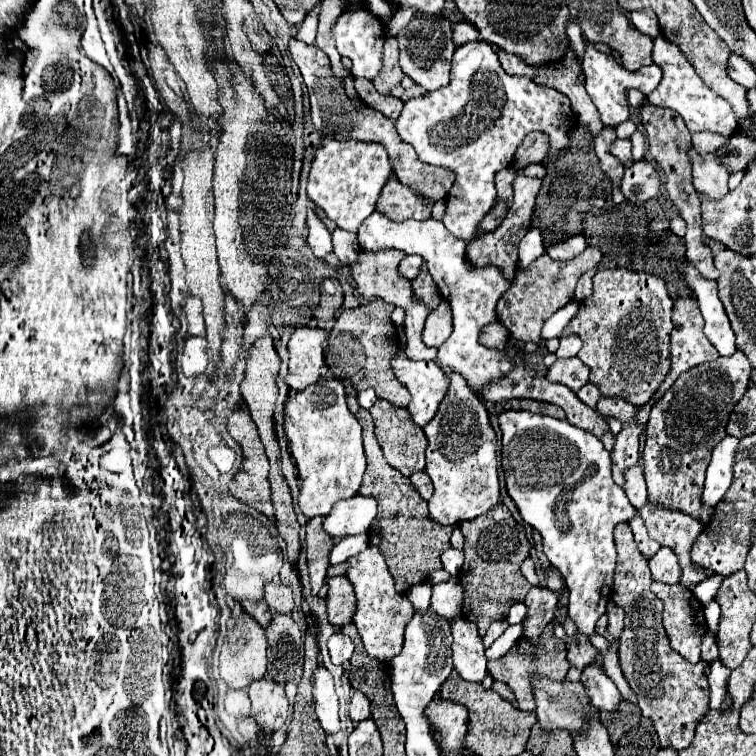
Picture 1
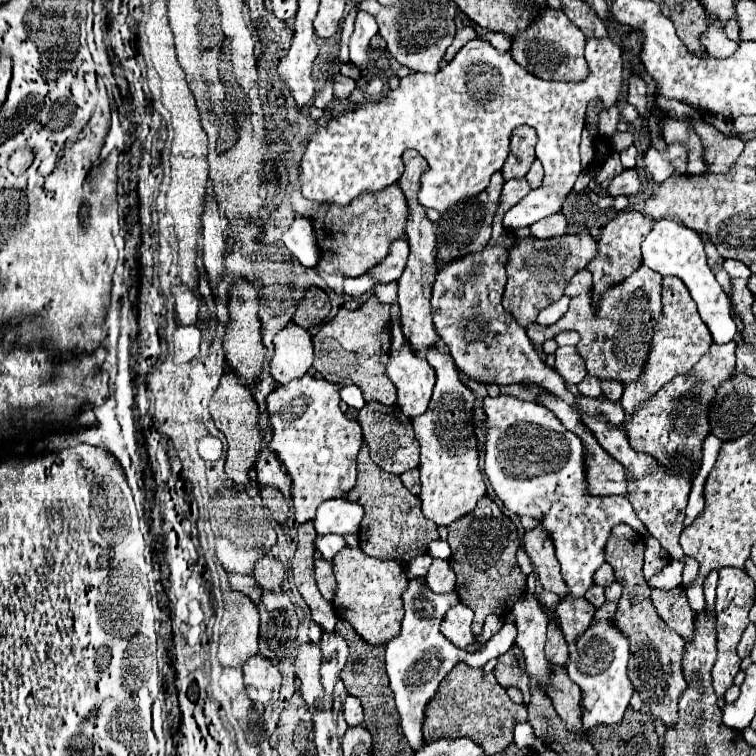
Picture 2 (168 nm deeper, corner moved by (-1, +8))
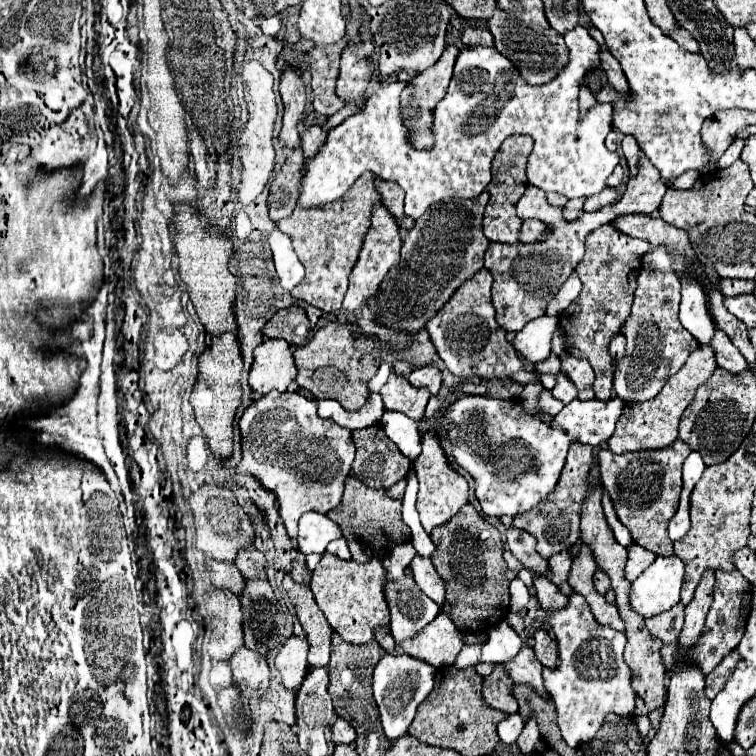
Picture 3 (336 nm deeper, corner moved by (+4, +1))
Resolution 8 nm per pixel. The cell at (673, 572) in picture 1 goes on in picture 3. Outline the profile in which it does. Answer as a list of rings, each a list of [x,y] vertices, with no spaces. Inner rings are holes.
[[[631,544],[627,550],[629,550],[629,560],[625,566],[625,576],[627,576],[627,580],[633,582],[641,572],[645,572],[655,562],[655,554],[647,552],[645,548],[641,548],[637,544]]]

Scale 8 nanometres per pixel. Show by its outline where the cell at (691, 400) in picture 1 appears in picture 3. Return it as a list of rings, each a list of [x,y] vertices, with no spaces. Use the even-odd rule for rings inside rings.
[[[699,346],[685,362],[685,366],[667,380],[663,390],[647,402],[631,402],[625,404],[625,410],[617,422],[615,434],[609,438],[609,450],[615,454],[625,454],[625,452],[637,452],[637,450],[663,450],[671,446],[677,436],[679,436],[679,418],[683,410],[691,404],[691,398],[695,398],[695,390],[711,378],[715,372],[717,362],[715,362],[715,352],[711,346]]]

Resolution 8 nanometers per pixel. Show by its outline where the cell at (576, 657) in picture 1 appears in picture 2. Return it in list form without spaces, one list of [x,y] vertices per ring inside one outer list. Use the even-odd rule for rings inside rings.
[[[566,595],[558,601],[558,605],[554,607],[554,615],[568,645],[574,645],[574,639],[590,625],[594,611],[594,605],[584,597],[576,599],[572,595]]]

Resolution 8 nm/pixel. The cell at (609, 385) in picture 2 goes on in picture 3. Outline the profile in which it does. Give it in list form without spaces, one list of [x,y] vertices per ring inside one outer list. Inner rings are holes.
[[[607,222],[587,236],[587,252],[583,256],[583,262],[579,262],[579,266],[575,268],[575,274],[583,282],[583,290],[579,298],[571,302],[559,322],[567,334],[567,352],[575,358],[585,358],[595,370],[593,392],[597,400],[607,402],[611,398],[615,368],[607,346],[611,336],[621,330],[619,326],[623,326],[631,312],[633,292],[637,288],[635,274],[639,272],[641,258],[649,248],[649,242],[643,242],[641,238],[631,238],[615,230],[613,222]]]

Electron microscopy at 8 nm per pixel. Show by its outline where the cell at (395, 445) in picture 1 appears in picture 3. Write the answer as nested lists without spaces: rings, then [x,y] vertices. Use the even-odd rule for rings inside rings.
[[[381,424],[363,428],[363,430],[355,430],[353,432],[353,442],[357,446],[357,454],[355,454],[355,462],[353,462],[353,474],[367,486],[371,488],[389,488],[395,482],[399,482],[401,478],[405,478],[411,472],[411,460],[401,454],[401,450],[397,448],[397,444],[393,440],[389,440],[383,432]]]

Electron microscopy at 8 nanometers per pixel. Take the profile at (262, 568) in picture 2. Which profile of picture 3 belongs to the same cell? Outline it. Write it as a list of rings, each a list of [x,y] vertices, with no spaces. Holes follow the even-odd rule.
[[[247,548],[241,550],[235,558],[235,566],[241,570],[245,578],[267,578],[265,576],[265,556],[257,548]]]

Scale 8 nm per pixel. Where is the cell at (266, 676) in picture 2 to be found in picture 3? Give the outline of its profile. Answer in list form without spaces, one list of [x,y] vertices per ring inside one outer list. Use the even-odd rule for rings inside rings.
[[[239,648],[231,660],[233,682],[245,698],[261,698],[269,690],[271,672],[261,654],[255,654],[249,648]]]

